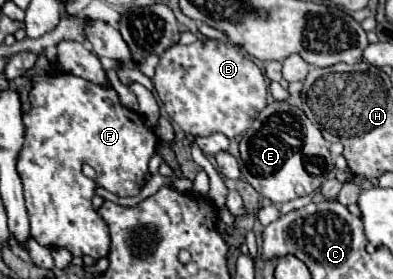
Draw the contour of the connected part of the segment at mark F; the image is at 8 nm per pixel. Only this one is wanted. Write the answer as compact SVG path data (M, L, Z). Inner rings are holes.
M47 74L33 80L29 98L31 112L23 114L25 144L17 162L17 170L25 188L31 236L41 246L61 246L67 248L73 256L87 254L99 260L107 256L111 238L107 224L91 206L95 188L103 186L119 198L139 196L143 188L143 176L147 172L147 162L157 150L157 136L151 128L145 128L145 120L141 120L139 112L133 112L119 102L115 88L109 84L93 84L73 74ZM83 164L89 164L95 170L95 178L87 178L83 174Z

